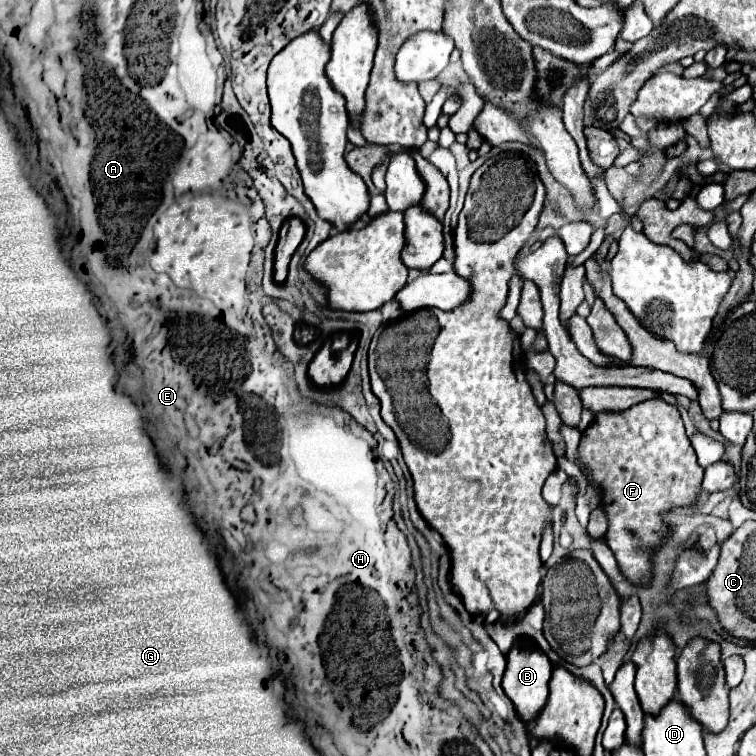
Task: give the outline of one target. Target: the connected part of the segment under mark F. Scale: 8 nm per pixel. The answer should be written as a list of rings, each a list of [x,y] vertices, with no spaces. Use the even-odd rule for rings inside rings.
[[[656,397],[626,413],[600,413],[582,433],[578,453],[590,469],[584,471],[586,479],[594,479],[602,489],[602,507],[610,521],[606,541],[624,577],[630,583],[648,581],[652,547],[668,533],[662,515],[678,505],[694,505],[704,473],[684,433],[678,407]]]

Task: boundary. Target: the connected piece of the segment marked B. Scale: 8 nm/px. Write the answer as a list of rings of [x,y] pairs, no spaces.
[[[512,649],[506,657],[506,673],[502,679],[502,689],[506,697],[514,703],[516,715],[528,725],[530,721],[536,721],[540,711],[546,705],[548,699],[548,681],[552,675],[552,663],[544,653],[536,653],[536,649]]]

